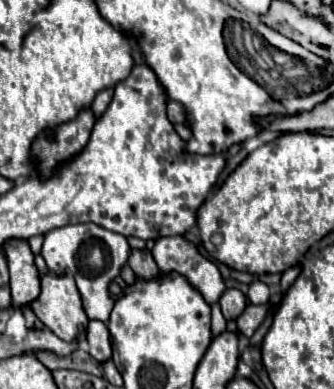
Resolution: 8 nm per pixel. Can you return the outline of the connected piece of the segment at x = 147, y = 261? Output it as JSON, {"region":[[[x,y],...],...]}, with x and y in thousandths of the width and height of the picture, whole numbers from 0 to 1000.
{"region":[[[395,640],[383,661],[383,681],[407,707],[419,707],[419,717],[443,717],[443,707],[467,707],[473,697],[455,650],[443,640]]]}

